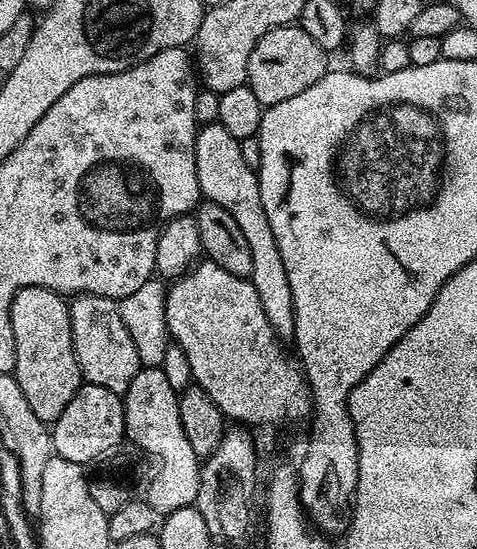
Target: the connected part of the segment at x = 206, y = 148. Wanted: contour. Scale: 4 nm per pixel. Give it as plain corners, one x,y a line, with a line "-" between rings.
220,124
202,125
195,140
195,172
199,176
202,199
219,204
219,208
224,208
243,231
243,237
251,248
251,281
255,292
259,292
259,304
263,304
263,312
267,312
271,328
278,338
292,339
295,332
295,312
287,268
283,268
283,256
279,256
279,244
275,244
275,232
271,232
267,212
263,212
257,172
244,162
238,138
231,136
231,132
227,132
227,128

